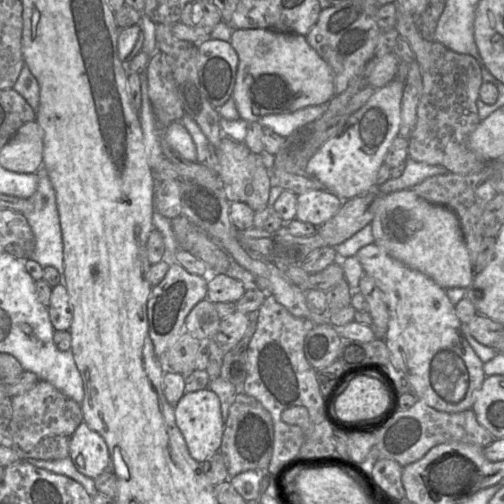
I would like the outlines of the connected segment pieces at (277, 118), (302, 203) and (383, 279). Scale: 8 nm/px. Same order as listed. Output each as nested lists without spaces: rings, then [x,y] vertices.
[[[327,104],[308,106],[292,113],[271,114],[258,122],[263,128],[270,128],[282,137],[288,137],[301,126],[319,119],[327,110]]]
[[[329,190],[306,191],[297,195],[296,219],[320,227],[338,212],[342,202]]]
[[[376,243],[356,254],[364,273],[374,278],[389,310],[384,341],[394,367],[403,372],[413,394],[431,408],[448,413],[471,409],[486,377],[483,362],[467,342],[445,289],[427,275],[391,257]]]

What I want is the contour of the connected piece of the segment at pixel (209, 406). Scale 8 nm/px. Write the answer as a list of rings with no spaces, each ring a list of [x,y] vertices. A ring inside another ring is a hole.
[[[205,388],[185,393],[174,408],[177,427],[181,431],[193,459],[203,463],[220,451],[225,423],[221,415],[220,400],[215,392]]]

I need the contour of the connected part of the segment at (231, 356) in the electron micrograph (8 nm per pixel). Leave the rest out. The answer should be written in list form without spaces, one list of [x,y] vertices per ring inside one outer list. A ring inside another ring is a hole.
[[[254,311],[248,315],[249,327],[238,344],[224,354],[220,373],[222,379],[238,389],[241,389],[248,375],[248,346],[256,330],[258,312]]]

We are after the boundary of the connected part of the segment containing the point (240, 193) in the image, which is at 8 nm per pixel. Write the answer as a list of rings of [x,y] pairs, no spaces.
[[[224,135],[216,154],[220,164],[219,177],[224,184],[226,197],[230,202],[244,202],[254,211],[268,205],[271,189],[271,178],[266,167],[266,155],[252,152],[244,143],[238,143]]]

